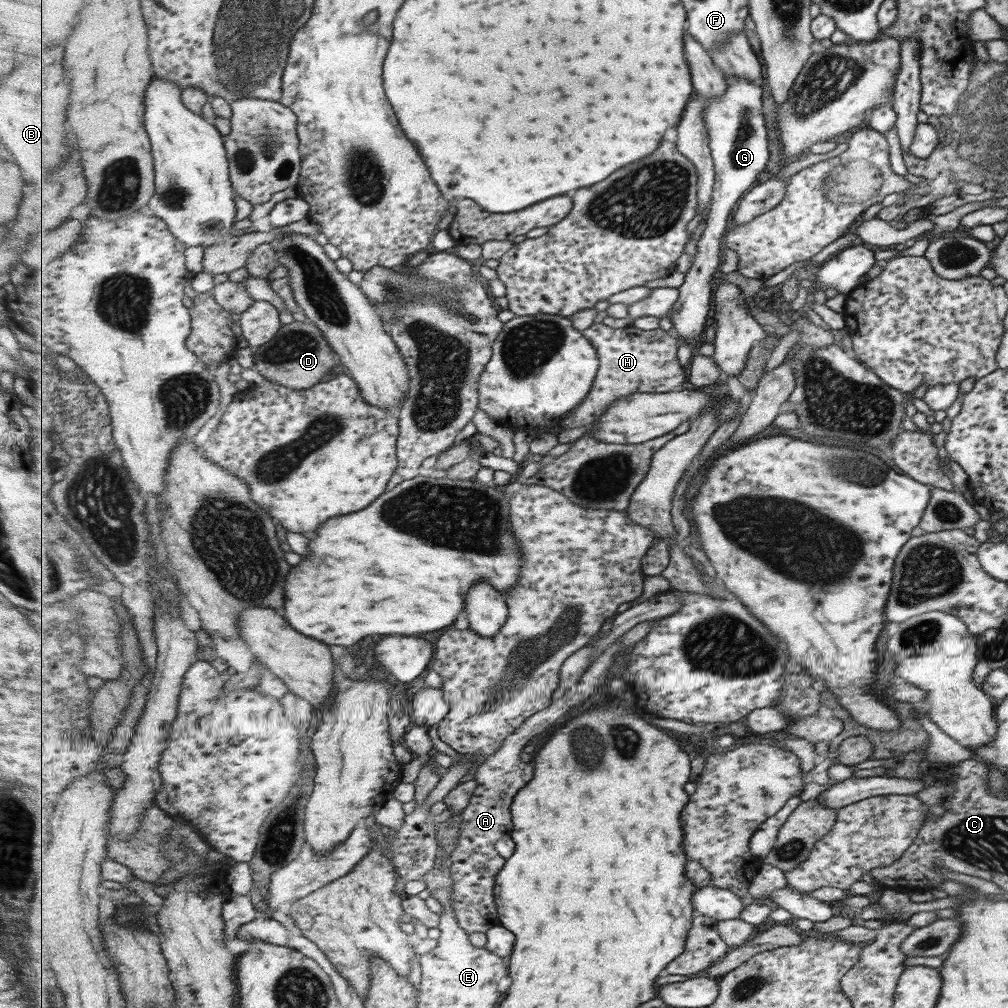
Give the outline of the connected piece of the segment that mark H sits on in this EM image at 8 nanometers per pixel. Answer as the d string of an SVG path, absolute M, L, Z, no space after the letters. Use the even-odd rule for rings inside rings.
M603 322L593 324L582 332L597 349L600 367L589 396L563 418L560 428L579 428L596 422L599 417L621 398L629 398L631 394L663 393L682 391L683 382L688 380L688 370L678 357L680 340L675 333L665 332L661 328L645 331L631 325L615 329Z

